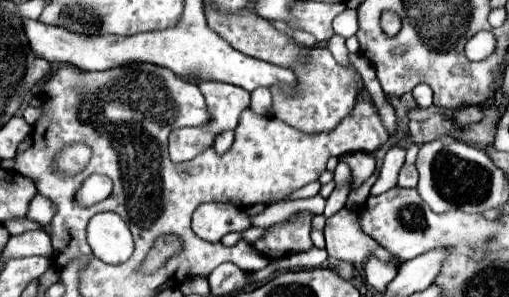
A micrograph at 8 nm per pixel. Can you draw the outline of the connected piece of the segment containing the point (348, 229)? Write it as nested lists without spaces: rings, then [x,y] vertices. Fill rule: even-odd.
[[[341,209],[339,213],[327,219],[325,241],[327,241],[325,249],[329,257],[335,259],[359,263],[371,255],[377,255],[383,261],[401,263],[397,257],[387,253],[387,249],[379,247],[369,235],[363,233],[363,229],[359,227],[359,217],[351,209]]]

